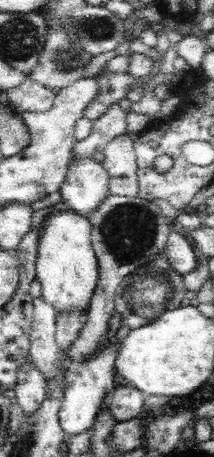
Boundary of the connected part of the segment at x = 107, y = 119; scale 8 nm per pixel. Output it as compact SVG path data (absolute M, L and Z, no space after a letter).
M118 102L112 103L102 117L93 121L89 136L75 143L72 150L73 159L78 159L78 157L86 159L86 157L94 156L94 153L103 151L111 139L128 133L126 115L127 113L122 110Z

